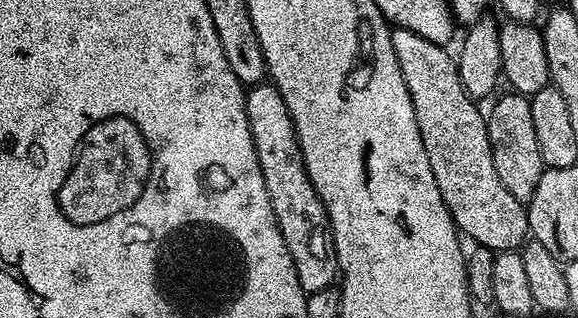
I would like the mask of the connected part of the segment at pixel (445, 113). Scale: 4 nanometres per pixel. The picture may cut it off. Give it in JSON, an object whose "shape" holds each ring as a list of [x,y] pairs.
{"shape":[[[395,26],[390,36],[392,49],[396,49],[396,61],[400,61],[400,73],[404,73],[404,85],[408,85],[408,97],[412,97],[412,109],[416,109],[416,125],[420,125],[420,141],[424,141],[424,153],[428,153],[428,162],[432,164],[432,177],[436,177],[436,185],[440,185],[440,197],[444,197],[444,205],[448,205],[455,227],[467,240],[474,239],[470,241],[495,253],[519,250],[530,235],[527,208],[504,189],[496,174],[486,115],[478,112],[479,104],[464,89],[455,56],[451,52],[449,55],[445,46],[425,40],[406,28]]]}

